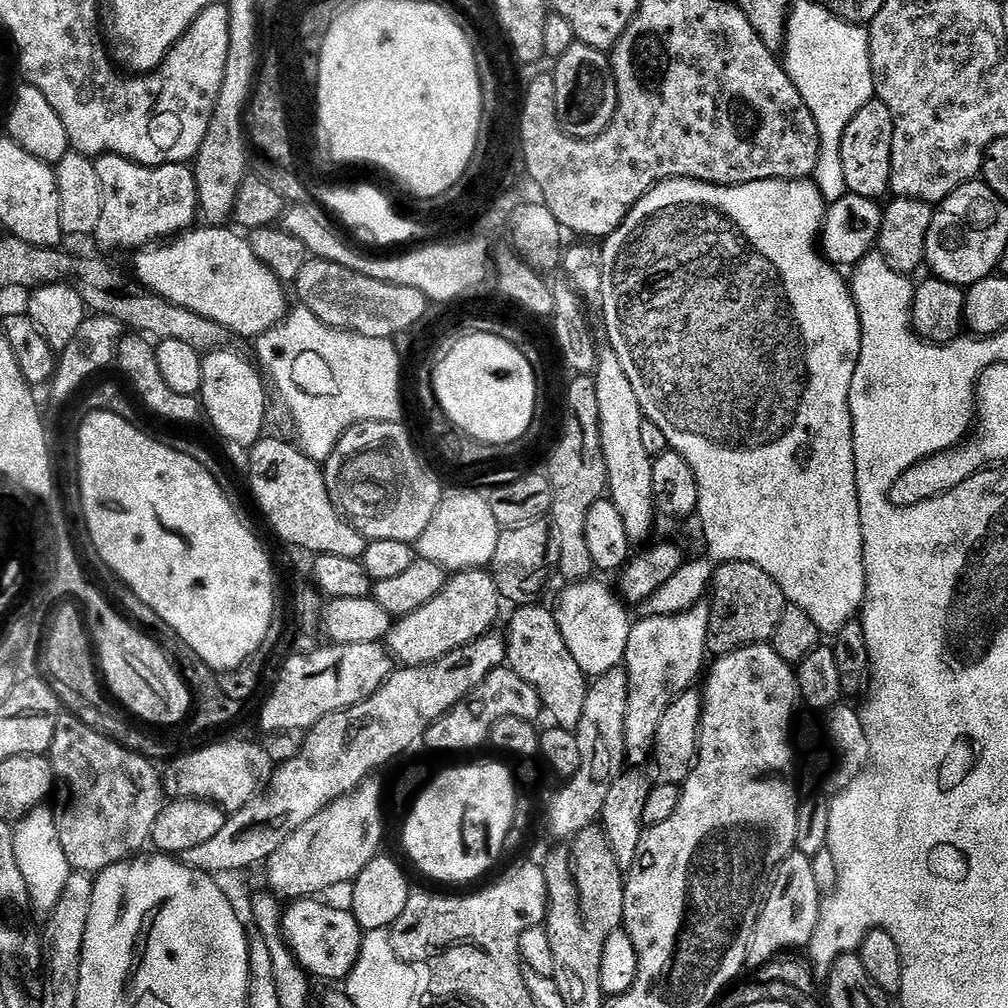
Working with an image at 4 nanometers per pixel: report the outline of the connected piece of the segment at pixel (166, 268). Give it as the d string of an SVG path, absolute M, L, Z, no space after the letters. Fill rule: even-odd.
M228 226L200 227L185 231L179 238L163 246L137 251L135 279L149 292L157 292L178 306L186 306L186 310L194 310L194 314L202 314L204 318L218 322L229 333L234 332L238 336L261 336L285 319L290 311L288 296L284 293L285 285L268 265L260 261L258 254L254 254L247 239L239 231L231 232L231 227Z

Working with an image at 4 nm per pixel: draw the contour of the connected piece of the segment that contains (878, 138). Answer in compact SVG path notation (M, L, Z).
M874 98L850 118L846 134L842 134L842 171L846 173L846 186L851 195L875 201L889 195L893 146L894 118L888 107Z

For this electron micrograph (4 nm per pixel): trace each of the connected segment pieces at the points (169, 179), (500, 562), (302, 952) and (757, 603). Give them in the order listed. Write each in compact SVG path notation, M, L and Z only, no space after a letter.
M111 154L95 157L95 162L104 191L102 218L98 218L94 233L98 247L112 252L123 248L140 250L149 242L175 237L197 223L200 199L196 193L196 173L187 163L145 168L133 160Z
M536 520L532 524L523 524L517 528L505 528L501 531L490 571L492 577L496 579L501 597L507 603L508 600L512 606L537 603L536 595L547 586L552 572L554 576L554 560L550 555L550 545L553 540L553 533L544 520Z
M300 898L287 905L284 917L284 935L296 959L317 981L347 981L360 958L365 931L347 907L319 904L316 898Z
M727 561L716 570L711 582L707 651L719 658L752 644L769 643L772 635L768 628L778 630L785 607L786 601L778 582L774 582L766 570L750 562Z

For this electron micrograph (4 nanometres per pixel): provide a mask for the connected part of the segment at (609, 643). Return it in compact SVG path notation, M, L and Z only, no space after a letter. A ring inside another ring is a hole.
M589 578L571 583L555 609L562 638L565 639L574 662L589 678L608 673L623 663L626 644L629 642L630 630L634 623L621 597L614 590L613 593L606 585L595 580Z

